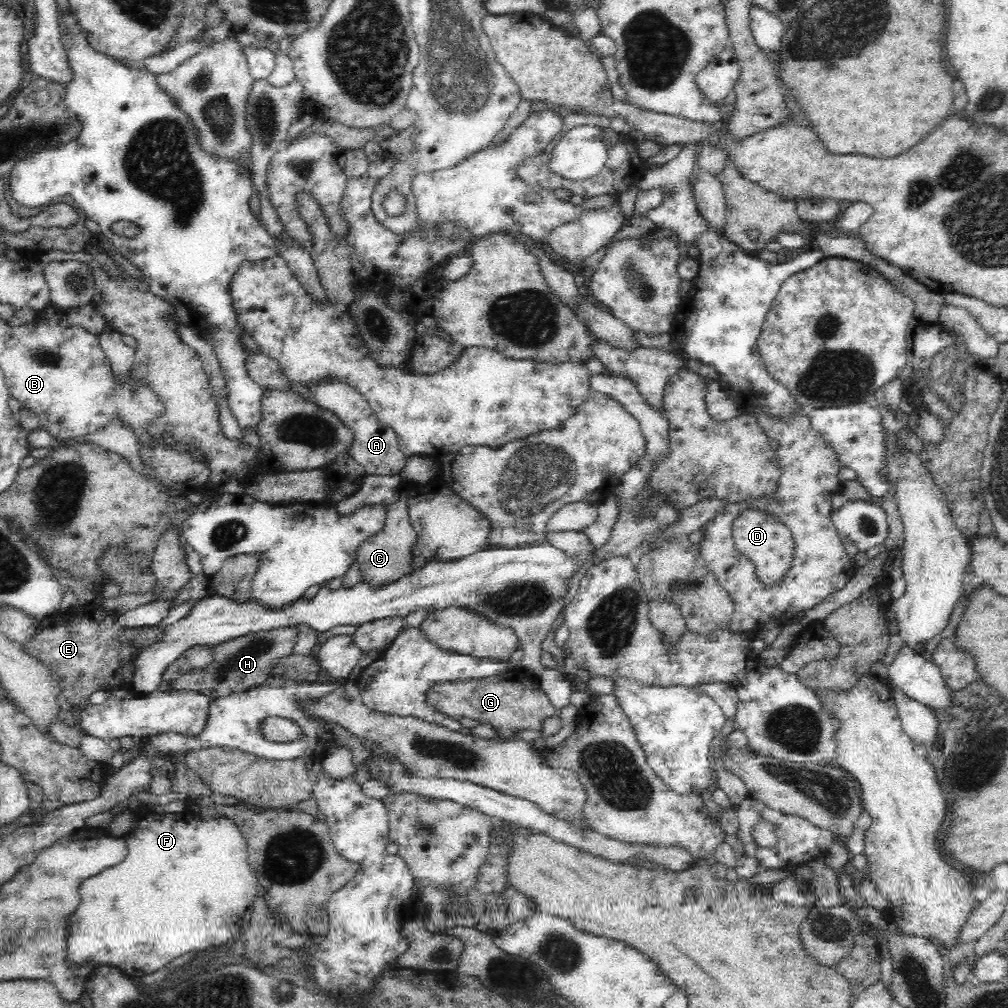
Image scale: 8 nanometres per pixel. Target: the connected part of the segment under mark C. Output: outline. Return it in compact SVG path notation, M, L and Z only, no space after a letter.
M401 474L386 477L368 475L364 485L354 496L336 503L338 512L344 514L352 514L356 508L360 508L364 504L380 504L386 507L387 514L384 528L376 536L362 542L357 550L358 554L356 554L361 582L371 586L374 590L382 588L382 586L388 586L392 582L398 582L400 578L407 577L415 570L414 562L412 562L414 560L412 546L414 546L417 534L408 516L408 499L410 498L408 485L411 482L405 481L406 479Z

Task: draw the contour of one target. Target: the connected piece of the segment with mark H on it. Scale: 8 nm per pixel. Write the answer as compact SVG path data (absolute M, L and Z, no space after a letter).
M286 627L245 634L243 637L221 642L209 648L211 658L208 664L185 671L177 680L165 683L163 689L166 691L193 691L204 694L211 701L246 692L246 690L266 683L270 674L273 674L276 666L280 664L280 660L292 654L296 635L295 627Z

